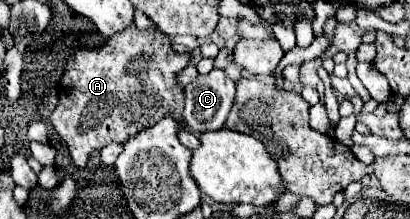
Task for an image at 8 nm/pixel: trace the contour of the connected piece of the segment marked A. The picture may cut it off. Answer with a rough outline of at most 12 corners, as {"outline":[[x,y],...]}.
{"outline":[[136,25],[76,49],[50,123],[76,167],[166,115],[176,53]]}

